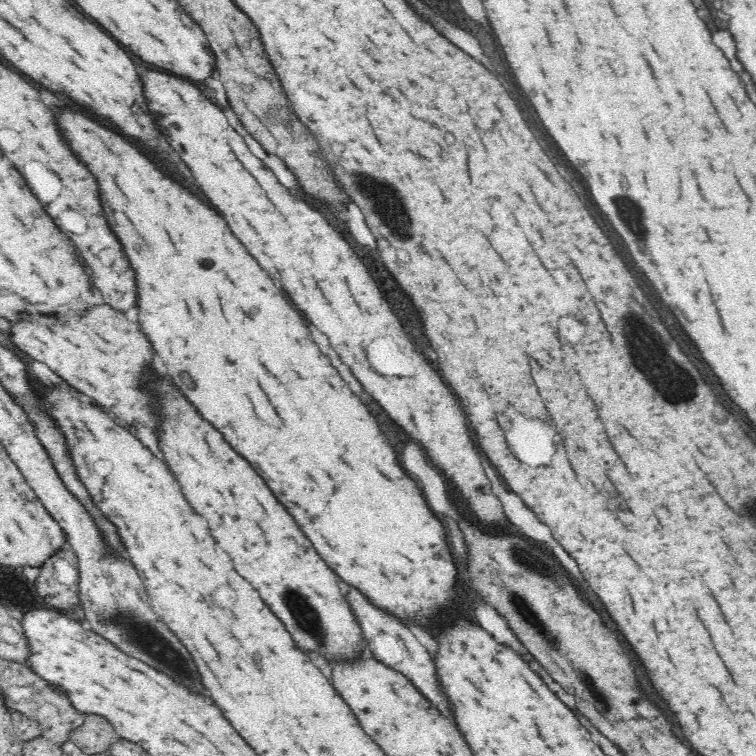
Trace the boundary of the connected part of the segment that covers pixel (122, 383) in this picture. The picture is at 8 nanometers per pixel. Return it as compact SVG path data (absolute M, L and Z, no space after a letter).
M94 306L88 308L82 316L68 314L63 322L45 316L34 316L34 320L23 320L12 324L12 342L32 356L38 362L48 364L58 376L62 376L70 386L82 390L82 394L94 398L100 406L106 406L112 414L116 414L126 424L134 420L154 430L154 418L150 418L150 402L138 394L138 386L134 386L134 378L138 378L138 370L152 362L154 350L150 350L150 342L142 332L138 332L138 324L126 320L120 312L110 306Z

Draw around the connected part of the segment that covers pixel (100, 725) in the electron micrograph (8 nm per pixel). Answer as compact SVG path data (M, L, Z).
M85 715L78 727L70 731L69 739L86 754L93 755L108 752L120 736L108 719Z

